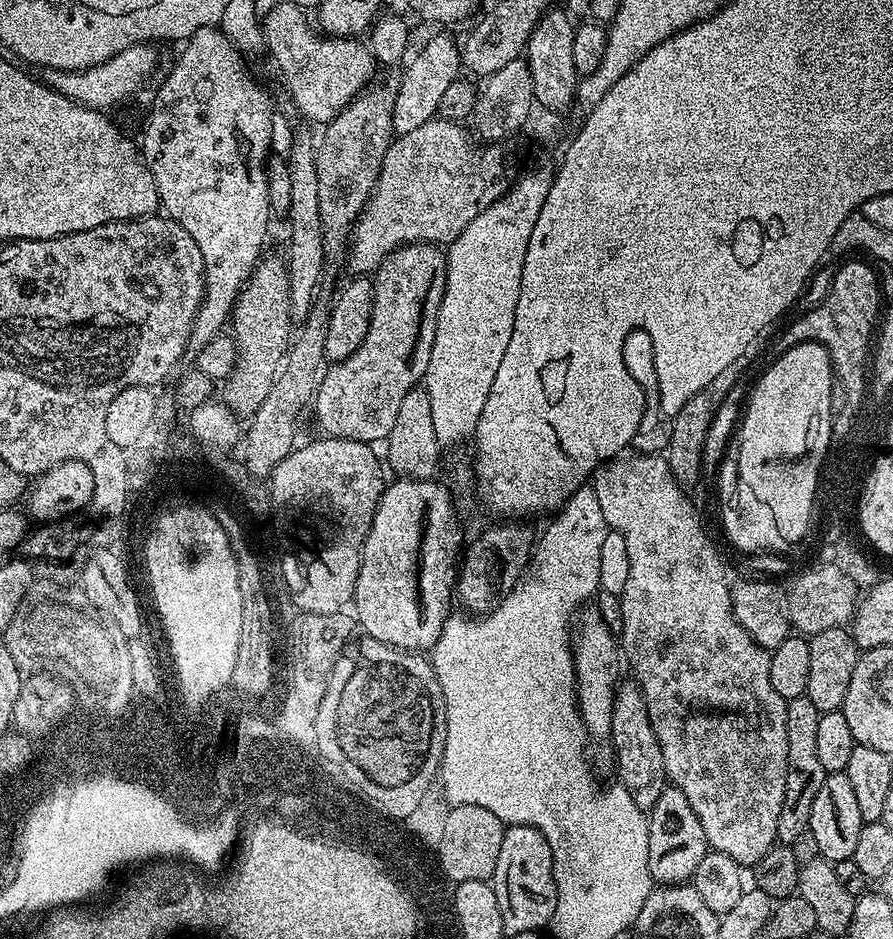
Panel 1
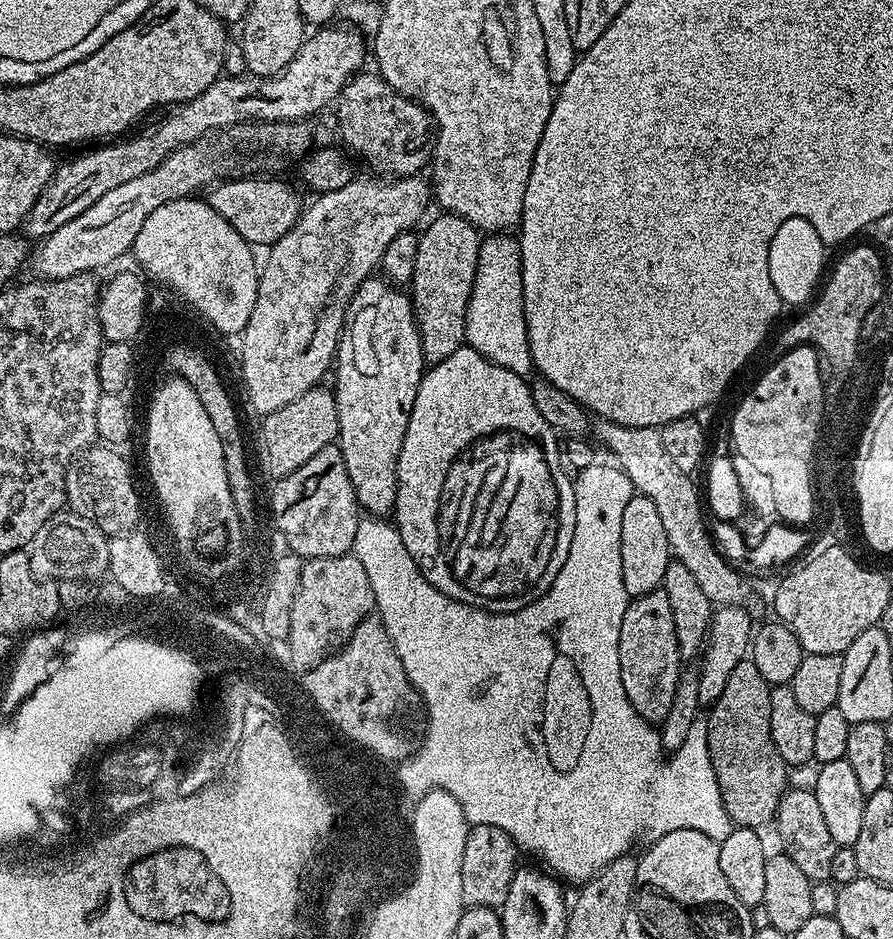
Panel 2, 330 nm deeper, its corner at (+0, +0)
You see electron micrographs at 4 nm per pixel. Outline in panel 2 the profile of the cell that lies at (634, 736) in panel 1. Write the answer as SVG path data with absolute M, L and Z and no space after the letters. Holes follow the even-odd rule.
M662 590L635 597L622 618L622 634L618 634L618 662L622 666L622 686L630 706L646 723L659 726L670 714L674 690L680 681L682 661L678 638L674 638L674 613Z

